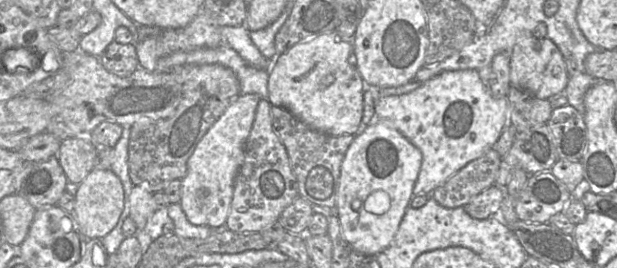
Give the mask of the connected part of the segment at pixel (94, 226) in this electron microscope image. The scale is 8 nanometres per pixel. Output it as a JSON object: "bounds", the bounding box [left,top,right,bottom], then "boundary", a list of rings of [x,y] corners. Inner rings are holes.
{"bounds":[73,169,124,239],"boundary":[[[93,169],[78,185],[73,216],[87,239],[101,239],[118,223],[124,209],[124,189],[119,177],[110,169]]]}

